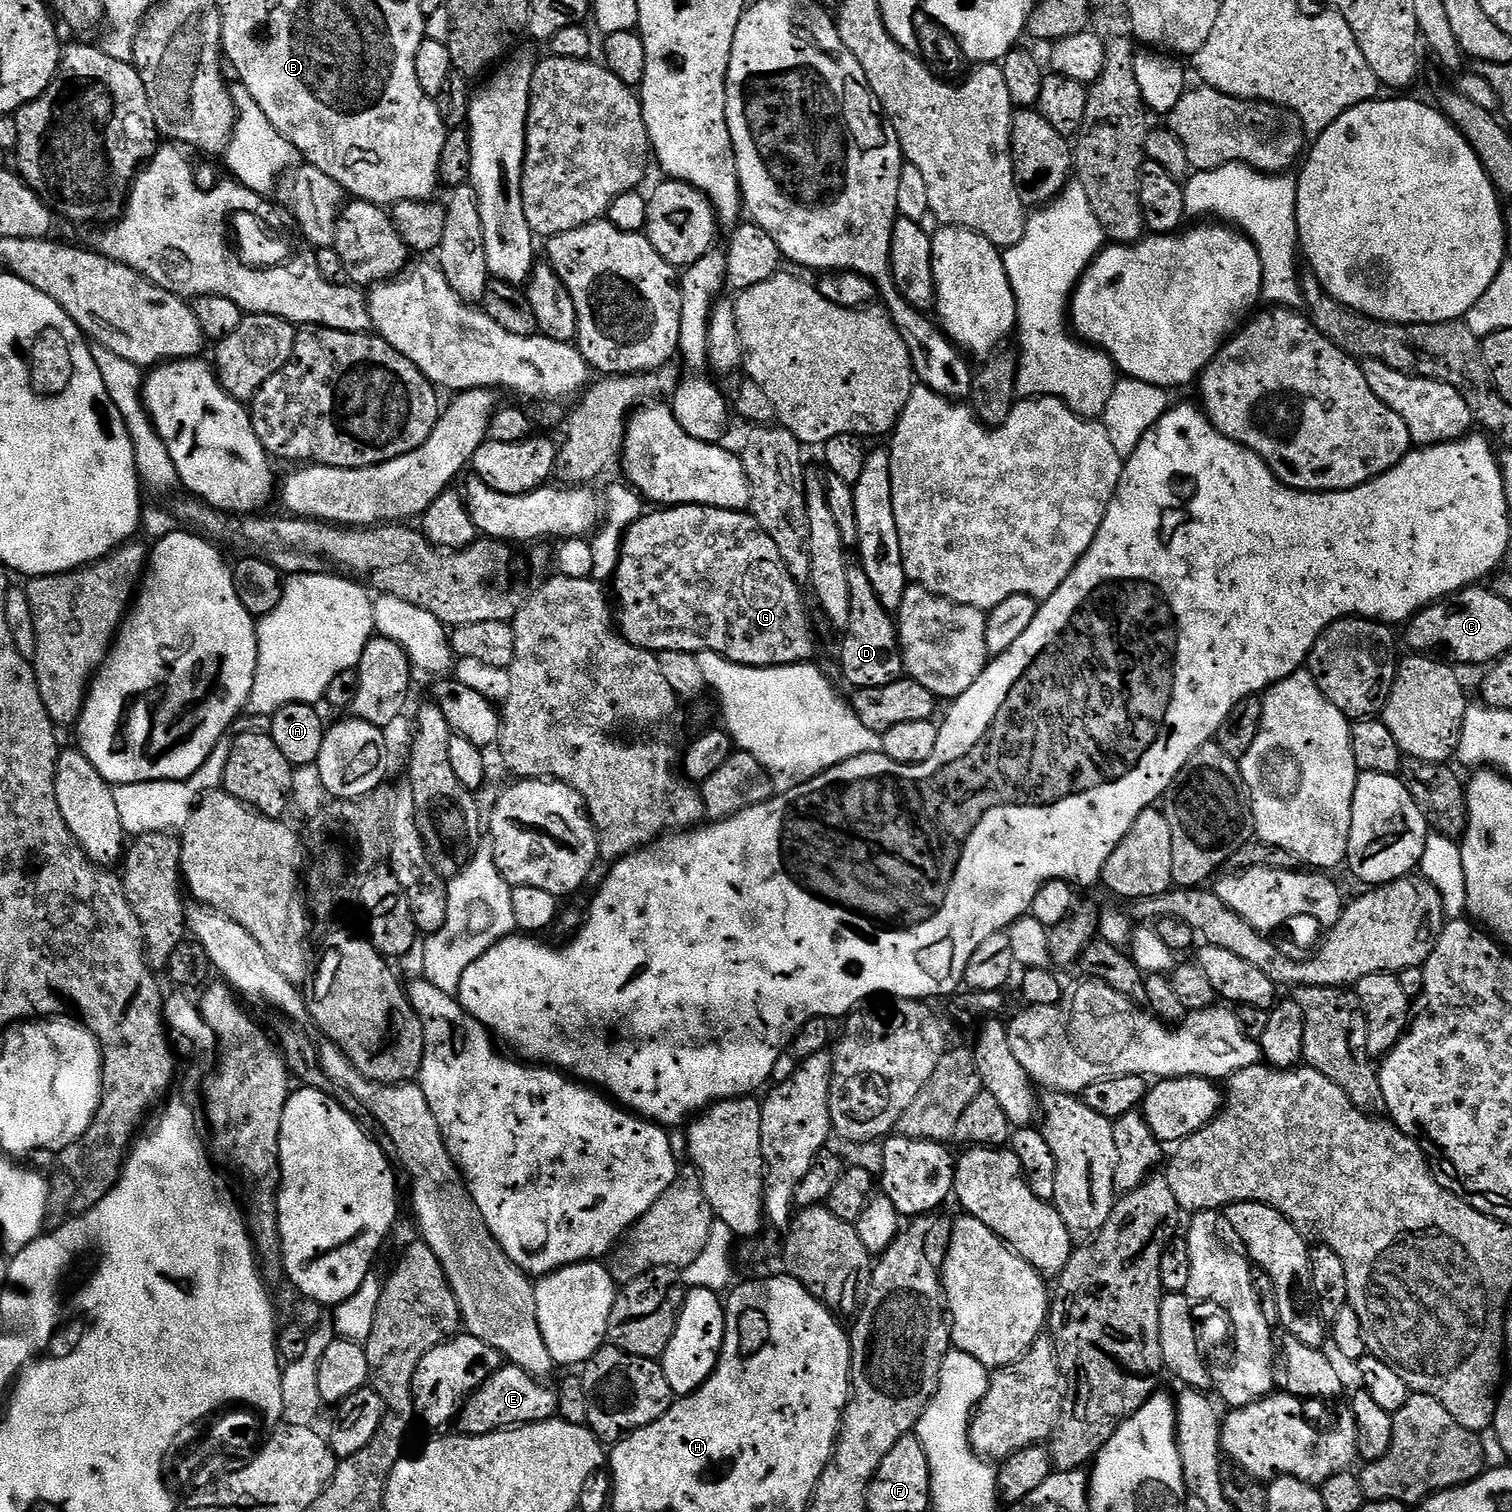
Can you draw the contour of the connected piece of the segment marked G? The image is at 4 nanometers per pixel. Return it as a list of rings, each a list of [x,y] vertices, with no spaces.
[[[677,504],[677,505],[675,505],[675,506],[664,506],[664,507],[661,507],[661,508],[660,508],[660,509],[659,509],[659,510],[652,510],[652,511],[656,511],[656,512],[650,512],[650,510],[648,510],[648,511],[645,511],[645,512],[644,512],[644,513],[643,513],[643,515],[640,515],[640,517],[638,517],[638,519],[637,519],[637,520],[636,520],[636,521],[634,521],[634,523],[633,523],[633,524],[632,524],[632,525],[630,525],[630,526],[629,526],[629,527],[628,527],[628,528],[627,528],[627,530],[626,530],[626,531],[625,531],[625,532],[624,532],[624,537],[623,537],[623,540],[622,540],[622,542],[621,542],[621,546],[620,546],[620,561],[618,561],[618,562],[617,562],[617,568],[616,568],[616,573],[615,573],[615,575],[614,575],[614,583],[615,583],[615,582],[616,582],[616,596],[615,596],[615,592],[614,592],[614,620],[615,620],[615,623],[616,623],[616,624],[617,624],[617,625],[618,625],[618,631],[619,631],[619,633],[620,633],[620,635],[621,635],[621,636],[623,636],[623,637],[624,637],[624,639],[626,639],[626,640],[629,640],[629,641],[630,641],[630,642],[631,642],[631,644],[633,644],[633,645],[634,645],[634,646],[638,646],[638,647],[639,647],[639,648],[645,648],[645,649],[646,649],[646,651],[648,651],[648,652],[654,652],[654,653],[657,653],[657,654],[659,654],[659,653],[661,653],[661,652],[669,652],[669,651],[670,651],[670,650],[678,650],[678,651],[679,651],[679,652],[695,652],[695,653],[697,653],[697,652],[716,652],[716,653],[717,653],[717,654],[719,654],[719,655],[720,655],[720,656],[724,656],[724,657],[726,657],[726,659],[727,659],[727,660],[728,660],[728,661],[729,661],[729,662],[730,662],[730,663],[731,663],[731,664],[741,664],[741,665],[742,665],[742,666],[746,666],[746,667],[747,667],[747,668],[777,668],[777,667],[778,667],[778,666],[782,666],[782,665],[783,665],[783,664],[803,664],[803,663],[805,663],[805,662],[808,662],[808,661],[811,661],[811,660],[812,660],[812,659],[813,659],[813,657],[812,657],[812,655],[814,655],[814,654],[815,654],[815,652],[816,652],[816,632],[815,632],[815,630],[814,630],[814,629],[812,629],[812,620],[811,620],[811,618],[810,618],[810,617],[808,617],[808,604],[807,604],[807,602],[806,602],[806,601],[804,601],[804,596],[803,596],[803,594],[802,594],[802,593],[800,593],[800,592],[802,592],[802,588],[801,588],[801,585],[799,585],[799,584],[797,584],[797,582],[796,582],[796,580],[795,580],[795,578],[793,578],[793,577],[792,577],[792,576],[791,576],[791,574],[790,574],[790,573],[789,573],[789,572],[788,572],[788,567],[786,567],[786,565],[784,565],[784,559],[783,559],[783,558],[782,558],[782,554],[778,554],[778,546],[774,546],[774,538],[770,538],[770,534],[766,534],[766,530],[762,530],[762,526],[761,526],[761,525],[760,525],[760,523],[758,523],[758,521],[757,521],[757,520],[755,520],[755,519],[754,519],[754,518],[753,518],[753,516],[752,516],[752,515],[750,515],[750,514],[749,514],[749,513],[748,513],[748,512],[747,512],[747,511],[744,511],[744,510],[741,510],[741,511],[738,511],[738,512],[732,512],[732,511],[730,511],[730,509],[728,509],[728,508],[707,508],[707,506],[706,506],[706,505],[704,505],[704,504]]]

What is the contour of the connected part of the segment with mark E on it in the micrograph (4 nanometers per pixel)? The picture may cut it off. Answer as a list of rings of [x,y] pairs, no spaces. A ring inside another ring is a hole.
[[[505,1363],[490,1379],[476,1392],[473,1392],[463,1404],[458,1413],[459,1431],[466,1436],[485,1436],[491,1432],[503,1432],[506,1428],[522,1424],[537,1424],[543,1420],[551,1420],[561,1411],[562,1400],[552,1388],[547,1388],[543,1379],[530,1375],[517,1364]]]

